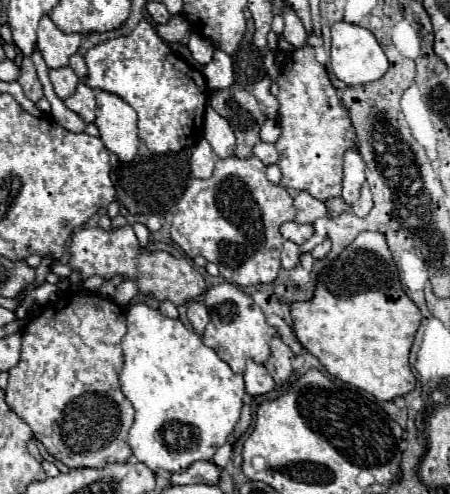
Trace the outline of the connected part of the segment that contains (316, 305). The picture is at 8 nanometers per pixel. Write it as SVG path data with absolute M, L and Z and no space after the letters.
M362 232L360 236L356 236L356 240L354 240L348 248L344 248L344 250L340 252L340 256L338 256L330 266L326 266L326 268L320 272L320 276L316 278L314 296L312 296L310 300L306 300L306 302L288 302L288 300L280 300L280 302L290 306L292 330L294 330L294 336L298 338L298 342L300 342L312 356L316 356L316 358L320 360L320 364L322 364L334 378L338 378L338 380L342 380L342 382L346 382L346 384L352 384L352 386L356 386L356 388L360 388L360 390L366 390L366 392L370 392L370 394L372 394L374 398L378 398L378 400L392 400L392 398L396 398L396 396L404 396L404 394L408 394L408 392L414 390L416 378L414 378L414 374L412 374L412 370L410 370L408 354L410 354L410 346L412 346L412 340L414 340L414 334L416 334L416 330L418 330L418 326L420 326L422 316L420 316L420 310L414 306L414 302L412 302L412 300L404 294L404 290L400 288L396 264L394 264L394 260L392 260L392 254L390 254L390 250L388 250L388 244L386 244L386 240L384 240L384 236L382 236L380 232Z

